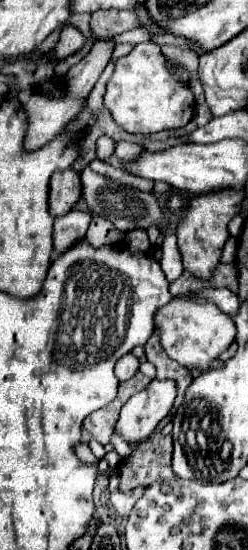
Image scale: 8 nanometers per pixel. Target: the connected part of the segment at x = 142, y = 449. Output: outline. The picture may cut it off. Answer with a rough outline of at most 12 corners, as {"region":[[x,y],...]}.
{"region":[[156,432],[120,460],[120,492],[174,478],[172,436]]}

